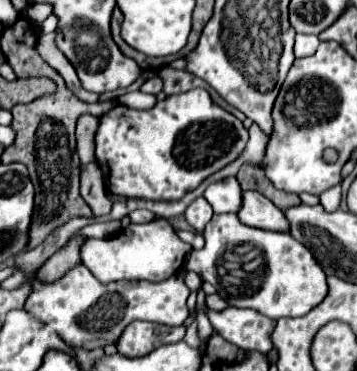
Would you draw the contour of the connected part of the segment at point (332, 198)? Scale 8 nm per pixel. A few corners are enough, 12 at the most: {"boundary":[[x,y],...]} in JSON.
{"boundary":[[341,189],[319,195],[325,211],[337,211]]}

